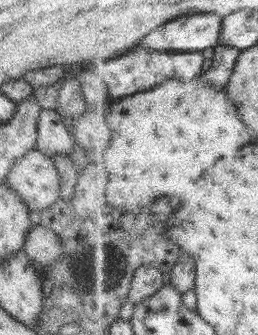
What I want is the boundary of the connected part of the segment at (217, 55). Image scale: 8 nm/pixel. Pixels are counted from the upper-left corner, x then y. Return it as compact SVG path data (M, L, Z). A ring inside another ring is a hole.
M218 44L214 48L212 65L202 74L204 80L208 84L212 84L214 88L218 88L218 90L225 90L234 74L240 53L242 53L242 50L239 48Z

